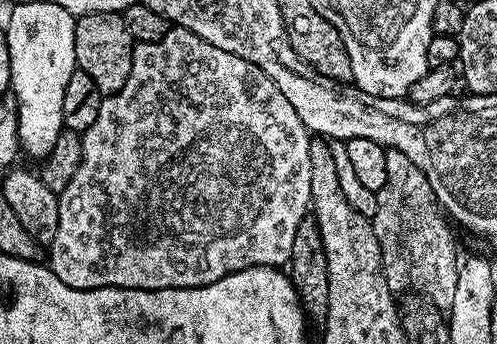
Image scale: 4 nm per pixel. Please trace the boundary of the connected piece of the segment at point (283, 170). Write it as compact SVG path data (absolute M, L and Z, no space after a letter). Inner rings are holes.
M176 26L170 27L169 32L159 42L147 42L134 47L131 74L127 74L127 82L123 82L123 90L102 99L95 122L91 122L89 129L80 133L80 137L83 158L79 162L79 170L75 170L75 178L67 182L67 186L57 197L59 226L55 230L55 238L47 246L47 267L55 274L55 278L59 278L59 282L67 282L67 286L72 288L198 288L219 282L219 278L230 276L233 272L244 268L276 268L288 265L291 242L295 242L295 230L299 230L299 222L311 208L309 203L311 198L311 150L309 149L311 134L303 126L299 114L295 114L295 106L291 106L291 102L283 98L283 90L279 90L279 86L275 86L275 82L271 82L271 78L267 78L267 74L263 74L259 66L235 54L227 54L227 50L219 50L219 46L211 46L211 42L199 38L191 30Z

